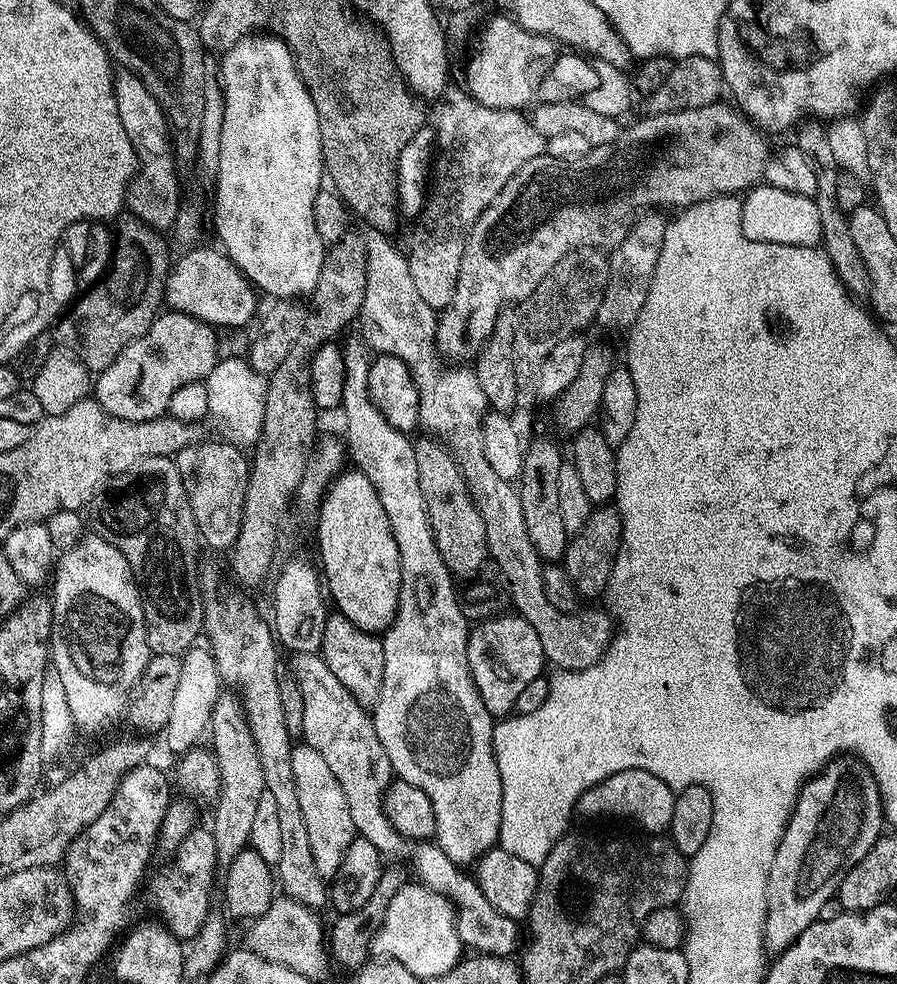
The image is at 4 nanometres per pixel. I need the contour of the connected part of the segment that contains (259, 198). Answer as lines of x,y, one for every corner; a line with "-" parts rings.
249,34
223,53
218,75
224,91
221,153
218,155
216,192
216,236
225,256
240,268
261,293
277,301
292,302
295,296
311,297
326,246
314,226
314,198
325,179
318,110
296,68
287,44
275,34

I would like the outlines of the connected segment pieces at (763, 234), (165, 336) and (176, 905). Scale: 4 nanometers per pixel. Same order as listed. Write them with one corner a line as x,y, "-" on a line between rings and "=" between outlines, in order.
765,183
751,189
743,197
740,221
746,238
758,242
774,242
775,244
811,248
821,243
823,234
818,206
815,204
813,197
789,194
787,190
778,190
=
168,310
157,316
142,338
130,342
130,346
126,346
126,350
122,350
122,354
118,354
118,358
114,358
114,362
110,362
110,366
95,377
94,398
114,418
130,422
157,420
168,412
170,400
179,389
207,378
210,370
214,370
217,359
216,328
193,316
=
196,826
185,840
179,841
178,848
180,848
180,856
173,858
172,865
161,876
153,878
152,896
156,899
157,906
160,907
158,916
162,923
176,935
177,940
191,942
199,930
202,929
203,923
206,922
210,915
210,909
208,907
212,904
212,879
215,876
217,879
218,863
214,838
207,827

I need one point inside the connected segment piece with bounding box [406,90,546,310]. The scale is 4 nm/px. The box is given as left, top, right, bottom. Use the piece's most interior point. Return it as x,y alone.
479,148

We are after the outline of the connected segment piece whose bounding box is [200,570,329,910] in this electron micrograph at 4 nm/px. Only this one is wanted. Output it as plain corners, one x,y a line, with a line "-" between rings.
208,570
200,573
200,586
208,599
204,601
204,631
203,635
208,636
206,641
214,662
218,666
218,674
225,685
233,684
238,693
239,701
243,705
244,716
249,724
250,734
253,735
254,746
257,747
258,759
262,764
262,773
265,779
264,791
274,798
278,805
278,823
280,824
280,836
282,851
278,862
274,866
274,875
278,881
278,888
281,893
298,902
302,906
313,910
323,909
329,903
329,885
325,877
318,874
318,866
314,862
314,853
310,851
310,837
306,834
306,821
302,819
302,806
298,806
298,789
294,787
294,773
290,770
290,754
294,747
293,737
289,736
286,730
286,721
282,715
282,702
278,699
278,686
280,676
276,672
276,648
277,641
274,639
274,629
267,619
264,620
256,613
256,608
248,600
240,596
228,596
224,601
212,600
216,592
216,583
220,576
216,572

